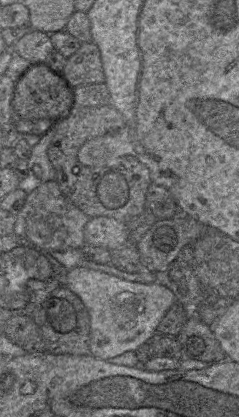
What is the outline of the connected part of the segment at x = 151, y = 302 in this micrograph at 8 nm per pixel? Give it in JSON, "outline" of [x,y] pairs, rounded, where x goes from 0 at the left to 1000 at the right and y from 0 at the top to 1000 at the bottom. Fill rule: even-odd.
{"outline":[[[360,640],[285,647],[276,688],[347,724],[377,758],[377,849],[456,863],[619,823],[695,748],[741,724],[699,688],[644,679],[544,676]]]}

